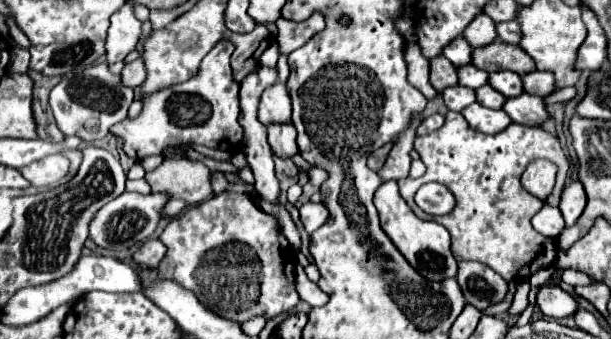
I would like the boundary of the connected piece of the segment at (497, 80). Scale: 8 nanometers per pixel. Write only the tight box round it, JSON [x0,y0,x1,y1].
[489,70,523,98]

